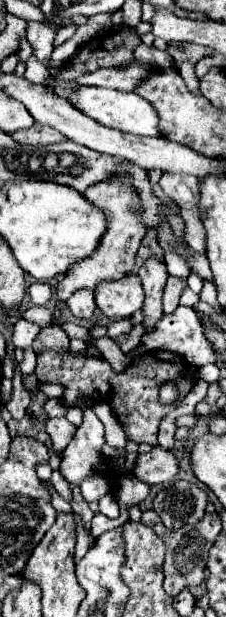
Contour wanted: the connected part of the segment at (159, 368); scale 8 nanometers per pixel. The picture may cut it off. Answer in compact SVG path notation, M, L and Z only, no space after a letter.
M43 351L37 355L37 369L35 375L41 383L61 383L65 385L63 401L67 407L71 407L79 395L91 397L95 401L109 399L109 405L115 409L117 417L123 421L127 439L135 443L147 443L151 447L157 445L157 431L161 419L173 409L173 405L163 405L159 401L159 389L163 383L175 383L179 389L179 395L185 397L193 383L181 379L185 373L185 363L179 355L171 355L165 351L151 351L143 353L131 363L121 375L113 373L111 365L99 357L87 357L87 355L71 355L71 353L53 353Z

